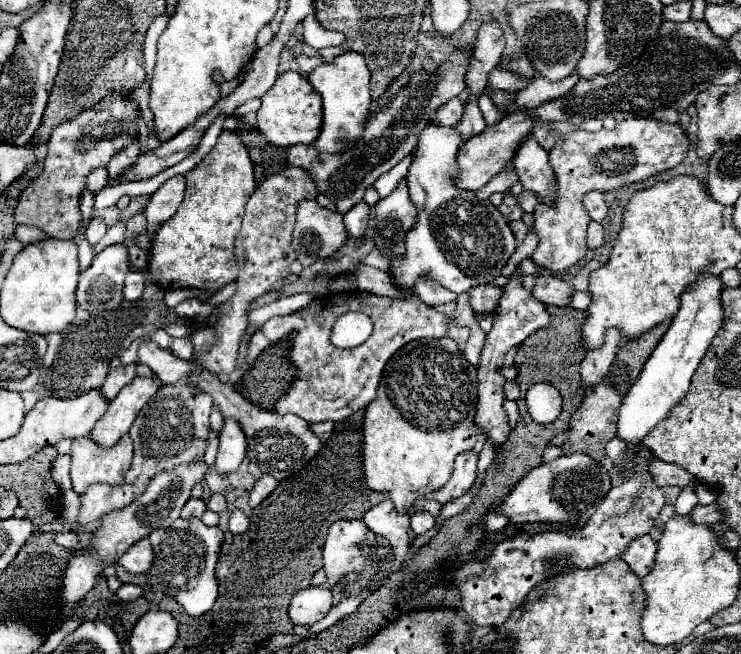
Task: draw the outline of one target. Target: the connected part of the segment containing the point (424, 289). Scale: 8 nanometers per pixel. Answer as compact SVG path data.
M418 282L414 292L422 302L454 302L458 298L458 294L452 294L450 290L444 290L436 282Z

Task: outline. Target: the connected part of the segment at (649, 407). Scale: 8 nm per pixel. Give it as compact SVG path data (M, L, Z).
M704 276L700 278L700 282L696 282L696 286L690 286L682 294L680 310L674 316L668 332L664 334L660 344L654 348L638 380L634 382L634 386L628 390L628 394L622 400L616 436L622 442L626 442L626 446L638 446L644 440L644 436L652 432L688 392L690 380L700 360L704 358L712 338L720 330L720 322L722 322L720 292L722 292L720 278Z

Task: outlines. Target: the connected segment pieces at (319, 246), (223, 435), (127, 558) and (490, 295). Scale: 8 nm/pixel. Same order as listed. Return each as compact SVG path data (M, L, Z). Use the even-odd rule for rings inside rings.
M316 200L298 202L292 246L302 266L310 266L318 258L328 258L346 242L342 214L322 208Z
M226 420L220 432L220 448L214 468L218 470L218 474L228 476L230 472L238 470L244 456L246 456L246 436L238 422Z
M148 538L132 544L118 560L120 566L124 566L128 572L132 574L140 574L140 572L148 572L154 560L154 550L148 542Z
M482 284L482 286L476 286L472 288L468 294L470 294L470 300L472 300L472 310L476 312L494 312L496 306L498 306L498 298L502 296L504 288L502 286L496 286L496 284Z

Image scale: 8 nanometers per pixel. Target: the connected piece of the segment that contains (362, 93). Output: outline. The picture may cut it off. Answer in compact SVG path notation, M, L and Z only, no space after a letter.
M344 52L342 56L334 58L330 64L320 64L310 76L308 76L314 92L322 96L322 126L318 138L312 142L312 148L316 152L328 152L328 154L342 154L346 150L352 150L364 136L366 120L370 112L370 70L364 62L364 58L356 52Z

